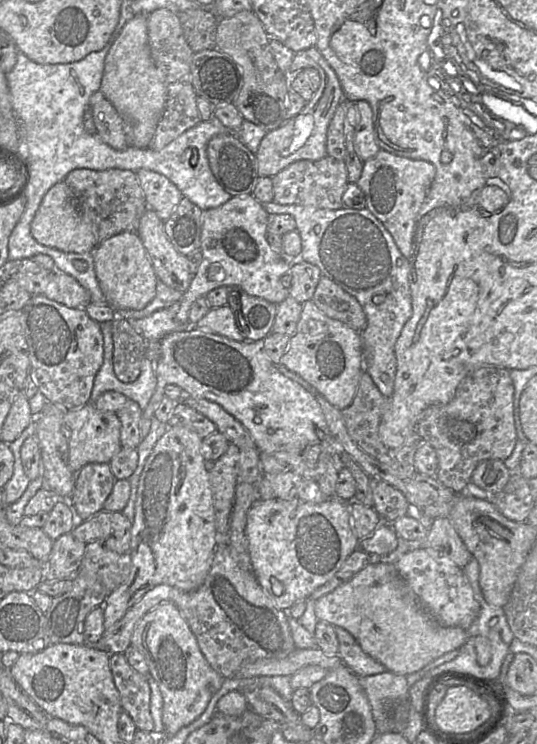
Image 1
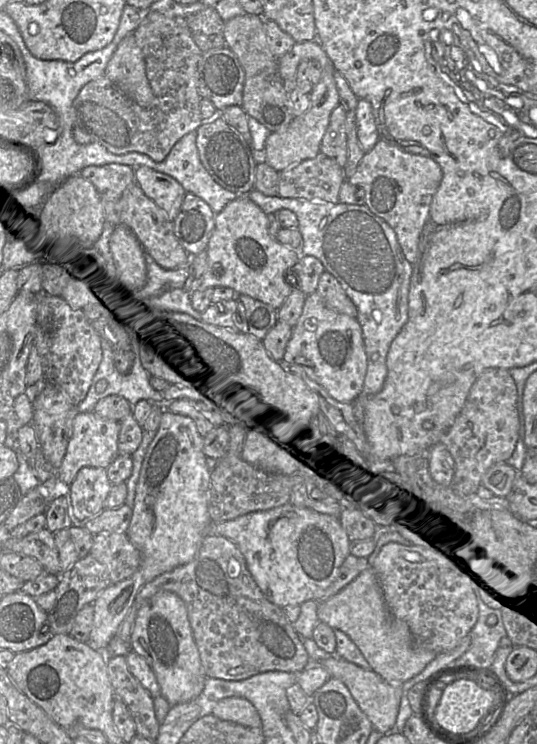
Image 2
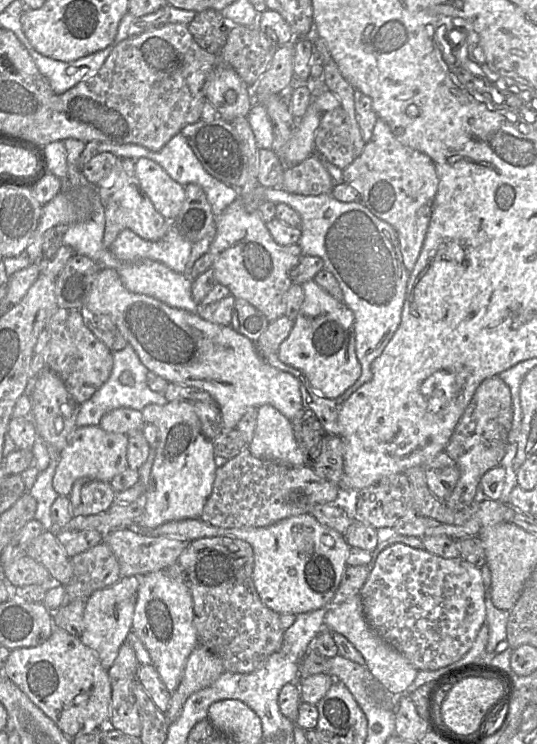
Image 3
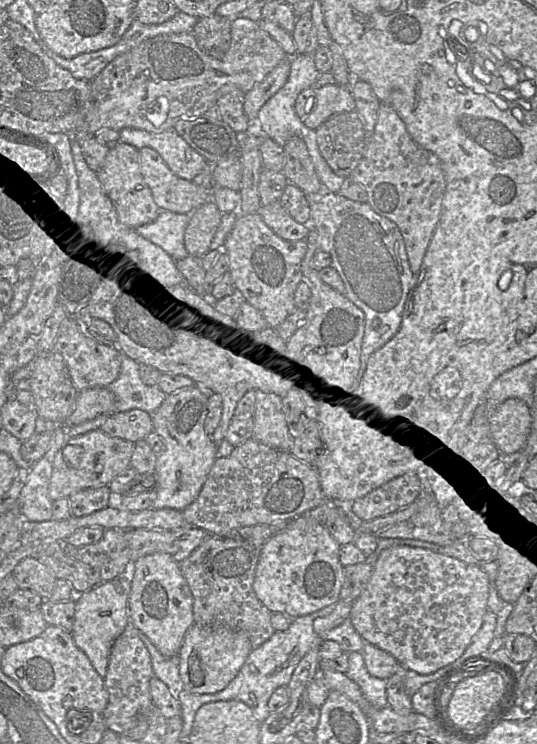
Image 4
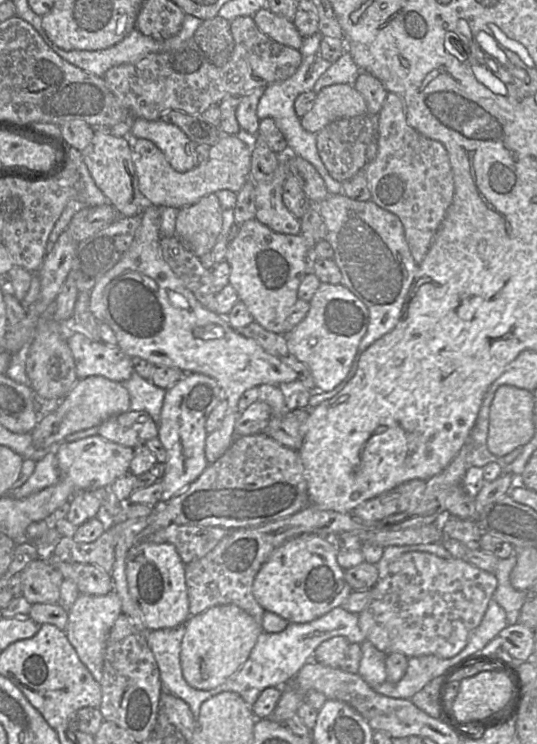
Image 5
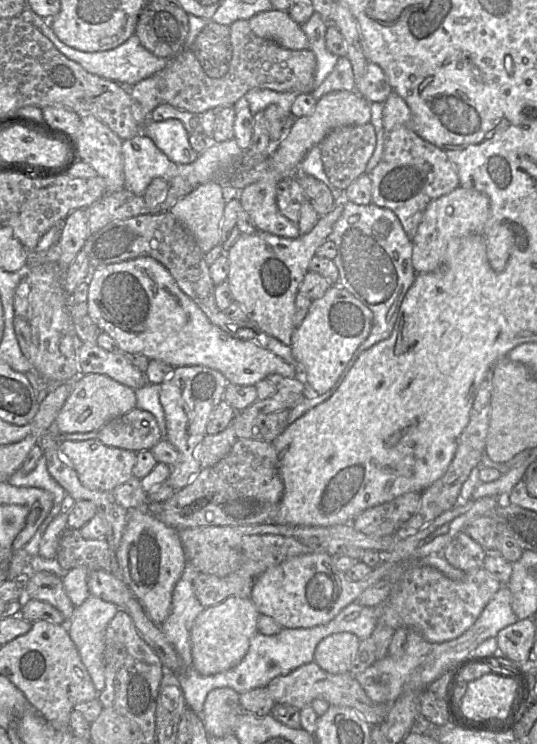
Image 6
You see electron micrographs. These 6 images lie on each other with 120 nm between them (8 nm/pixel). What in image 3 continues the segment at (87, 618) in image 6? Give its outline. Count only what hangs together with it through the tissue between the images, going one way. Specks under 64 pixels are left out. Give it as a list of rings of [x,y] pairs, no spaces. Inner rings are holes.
[[[143,575],[120,578],[114,585],[95,591],[85,601],[84,630],[80,640],[97,653],[106,670],[112,667],[121,645],[127,641],[132,630],[141,576]]]

